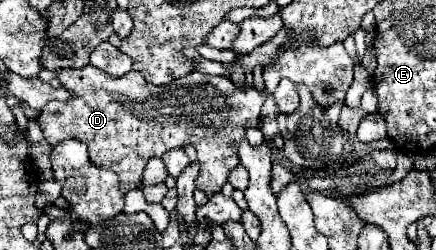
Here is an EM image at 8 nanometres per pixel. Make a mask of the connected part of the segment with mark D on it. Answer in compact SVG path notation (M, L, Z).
M91 64L81 70L61 70L59 80L71 92L71 99L64 102L53 100L43 108L39 116L39 126L43 130L45 140L51 146L61 144L67 138L85 142L89 148L89 160L99 168L113 170L121 180L123 194L137 188L149 158L161 158L167 150L185 148L187 144L195 146L199 156L199 176L195 180L197 188L203 190L207 196L217 194L221 186L227 182L229 172L239 164L237 148L245 136L245 130L259 126L259 112L267 94L255 88L235 90L233 82L227 76L207 76L199 72L181 76L167 86L155 86L151 82L145 82L145 78L135 70L127 72L123 78L113 80L99 68L93 68Z

